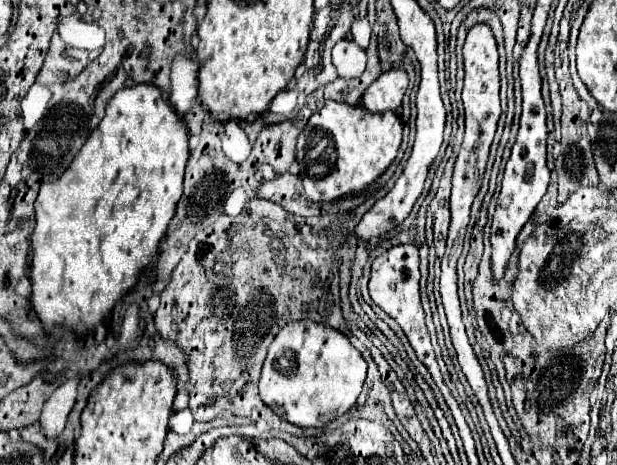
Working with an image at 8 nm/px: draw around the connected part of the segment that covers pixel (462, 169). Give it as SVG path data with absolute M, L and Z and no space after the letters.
M477 23L471 27L465 45L463 45L463 69L465 69L465 85L463 85L463 105L465 105L465 139L455 159L453 173L453 189L451 189L451 225L447 241L463 241L465 227L469 221L471 203L481 187L489 147L497 129L497 121L501 115L499 105L499 53L497 41L489 25Z

